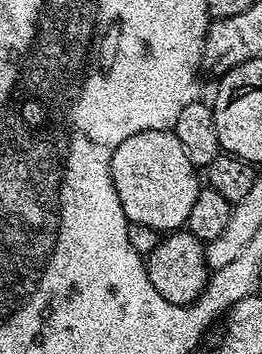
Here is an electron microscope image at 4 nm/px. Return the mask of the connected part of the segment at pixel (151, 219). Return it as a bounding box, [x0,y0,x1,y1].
[111,130,199,234]

